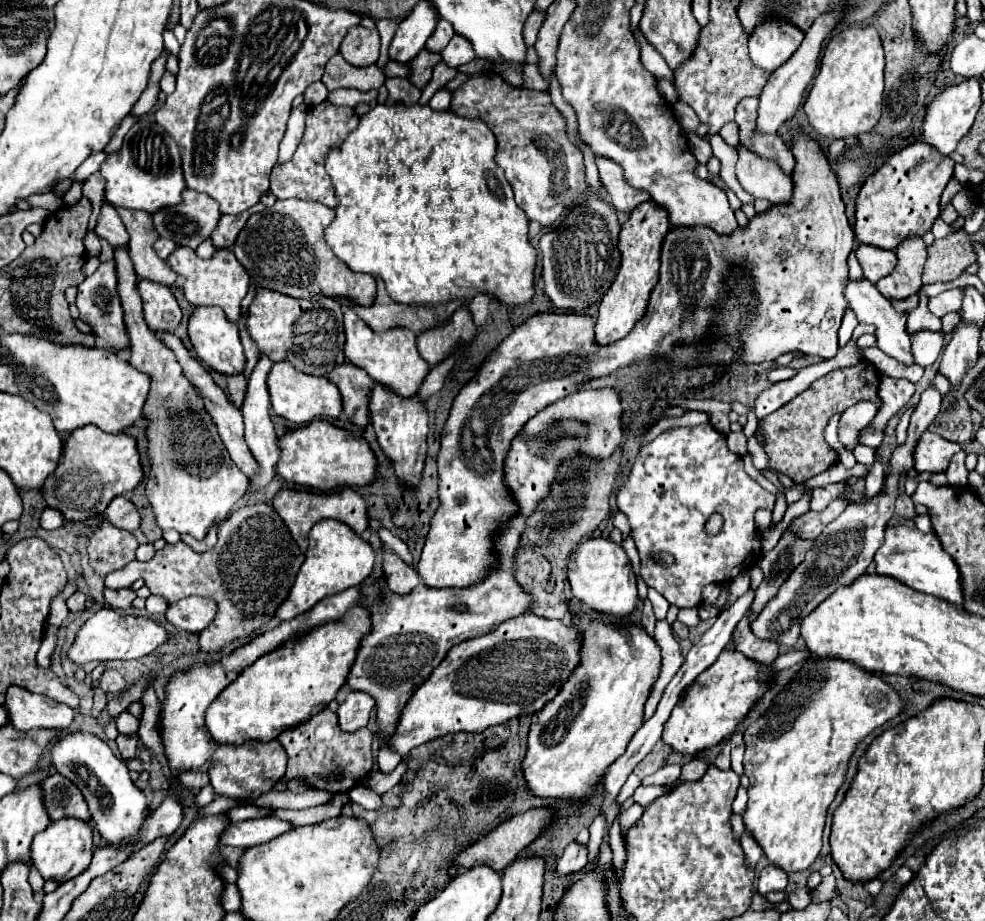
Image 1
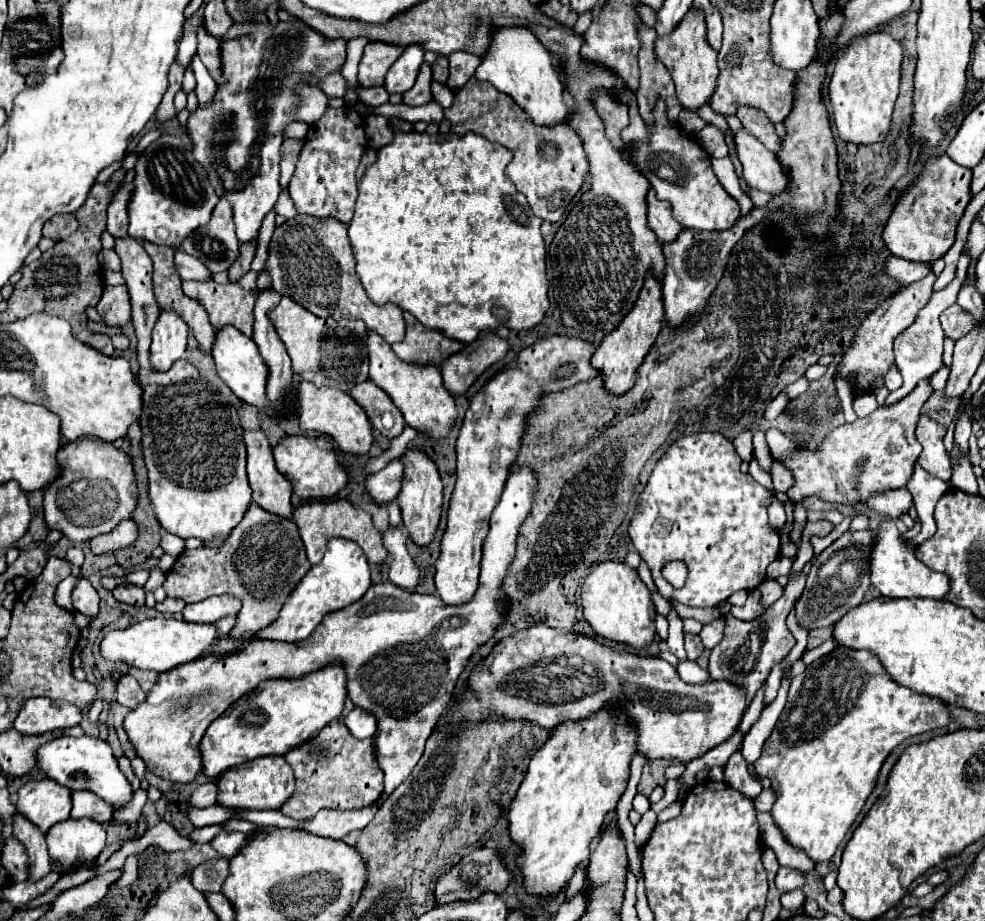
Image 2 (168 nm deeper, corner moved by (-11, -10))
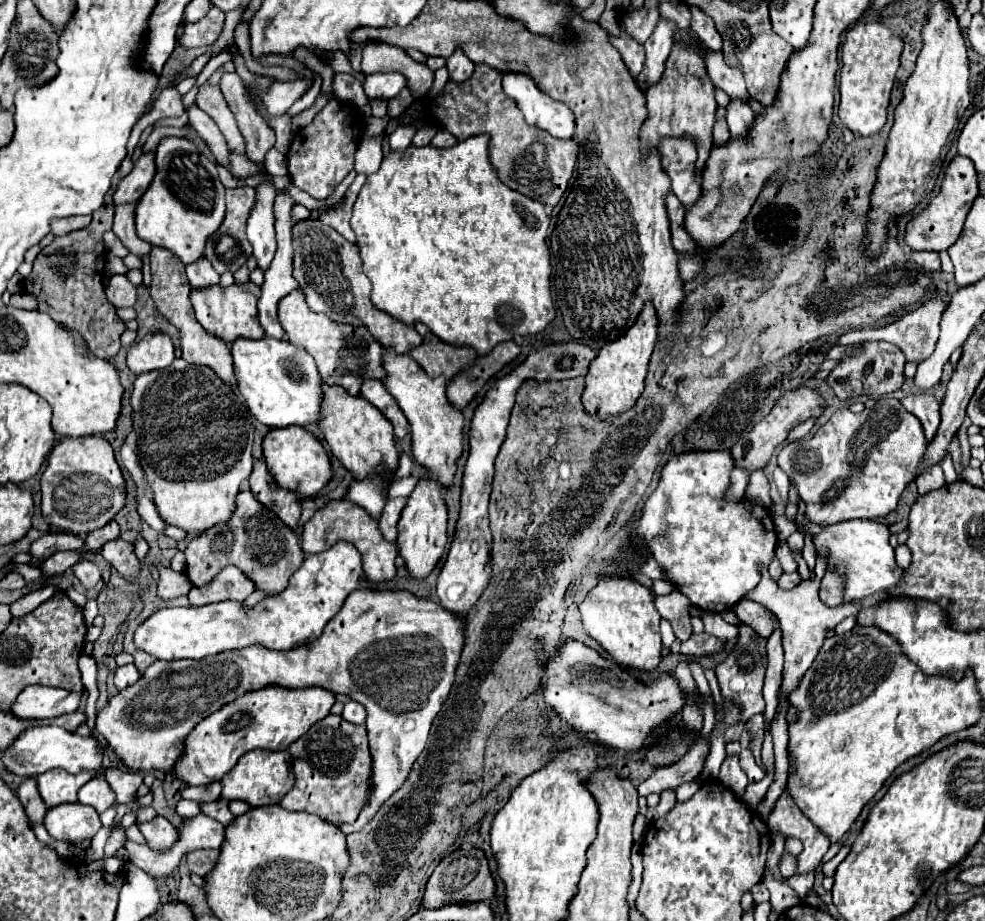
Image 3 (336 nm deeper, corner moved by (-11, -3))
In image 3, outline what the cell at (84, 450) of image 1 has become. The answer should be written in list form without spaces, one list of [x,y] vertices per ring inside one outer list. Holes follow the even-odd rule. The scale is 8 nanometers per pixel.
[[[67,437],[61,443],[57,443],[51,449],[51,455],[47,459],[47,469],[41,475],[41,511],[43,519],[55,529],[73,533],[73,535],[87,535],[103,525],[107,525],[115,513],[123,507],[125,503],[125,479],[121,475],[121,469],[115,461],[113,447],[103,439],[103,437]]]

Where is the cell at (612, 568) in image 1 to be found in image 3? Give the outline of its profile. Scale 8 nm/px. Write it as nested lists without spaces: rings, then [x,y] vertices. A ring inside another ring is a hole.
[[[607,577],[599,581],[579,609],[583,615],[585,633],[593,637],[619,665],[639,671],[653,671],[659,665],[663,651],[659,633],[661,615],[655,609],[647,587],[639,585],[635,579]]]

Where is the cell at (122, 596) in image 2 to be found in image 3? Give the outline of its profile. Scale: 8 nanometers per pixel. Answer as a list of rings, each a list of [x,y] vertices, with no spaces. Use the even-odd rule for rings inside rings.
[[[113,539],[101,547],[101,555],[127,579],[135,581],[139,573],[139,561],[133,553],[133,543],[125,539]]]

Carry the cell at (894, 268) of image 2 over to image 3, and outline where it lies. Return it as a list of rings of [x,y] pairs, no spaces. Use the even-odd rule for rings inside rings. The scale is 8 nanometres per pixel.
[[[915,251],[913,253],[913,261],[923,267],[925,271],[939,271],[941,269],[941,261],[939,261],[939,253],[937,251]]]

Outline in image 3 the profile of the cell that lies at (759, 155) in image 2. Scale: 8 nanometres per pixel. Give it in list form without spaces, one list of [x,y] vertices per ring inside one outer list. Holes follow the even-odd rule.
[[[735,97],[735,99],[729,101],[729,105],[725,107],[725,111],[727,111],[725,119],[727,119],[727,123],[729,123],[731,135],[745,135],[745,133],[747,133],[747,127],[751,125],[751,121],[753,121],[753,117],[755,117],[755,113],[753,113],[753,109],[747,105],[747,101]]]

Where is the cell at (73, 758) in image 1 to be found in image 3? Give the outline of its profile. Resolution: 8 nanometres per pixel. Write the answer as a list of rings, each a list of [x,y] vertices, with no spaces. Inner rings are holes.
[[[29,727],[27,731],[19,733],[9,747],[3,749],[3,765],[7,771],[21,777],[41,775],[57,767],[69,773],[79,773],[85,769],[97,771],[101,767],[101,749],[93,737],[79,737],[75,733],[65,731],[63,727]]]

